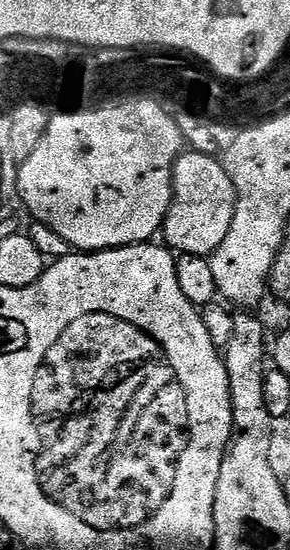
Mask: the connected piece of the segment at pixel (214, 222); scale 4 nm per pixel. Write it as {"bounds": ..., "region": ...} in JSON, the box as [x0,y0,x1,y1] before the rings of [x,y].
{"bounds":[164,151,236,257],"region":[[[196,151],[182,152],[173,165],[173,202],[165,216],[164,244],[178,254],[208,257],[216,251],[219,243],[223,243],[227,231],[231,231],[236,202],[235,187],[224,164],[216,156]]]}

